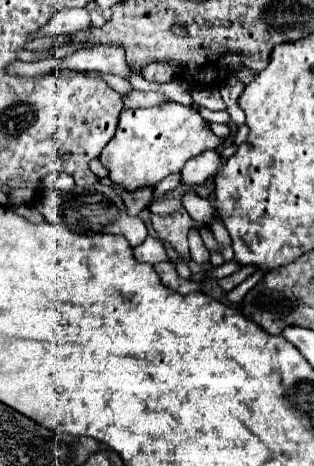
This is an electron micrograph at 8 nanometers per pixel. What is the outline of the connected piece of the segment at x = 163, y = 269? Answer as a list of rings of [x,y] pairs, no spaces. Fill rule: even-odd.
[[[167,261],[167,263],[157,263],[157,265],[155,265],[155,271],[157,271],[161,283],[165,283],[169,289],[173,289],[173,291],[177,291],[177,293],[189,293],[189,291],[197,289],[195,283],[183,281],[183,279],[177,275],[175,265],[169,263],[169,261]]]

